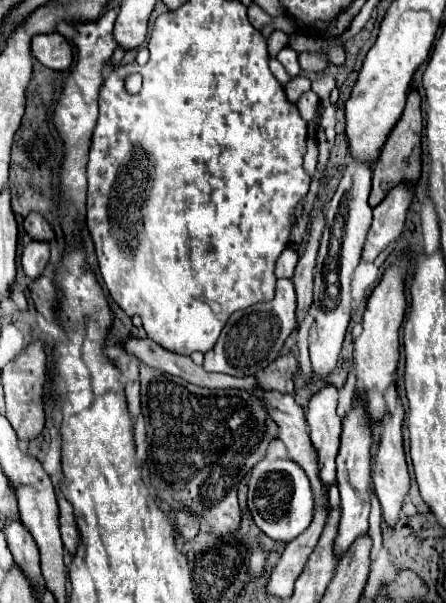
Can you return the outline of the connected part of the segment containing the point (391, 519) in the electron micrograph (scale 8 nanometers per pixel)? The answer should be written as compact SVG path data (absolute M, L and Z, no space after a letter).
M398 402L396 410L392 414L388 414L388 422L382 424L376 464L372 468L372 482L374 482L374 490L378 494L378 500L382 504L382 516L390 526L396 524L400 508L402 508L402 500L410 488L410 474L408 474L404 446L402 446L402 422L404 422L404 406Z

